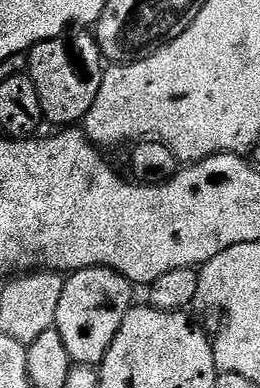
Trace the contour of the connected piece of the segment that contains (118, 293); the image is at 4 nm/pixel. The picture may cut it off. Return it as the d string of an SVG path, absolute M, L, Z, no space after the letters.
M103 266L75 270L66 278L60 305L56 308L54 329L60 332L71 363L101 367L108 348L112 348L112 340L116 340L116 332L120 332L120 324L124 324L124 316L128 316L135 305L134 293L136 290L130 281Z

